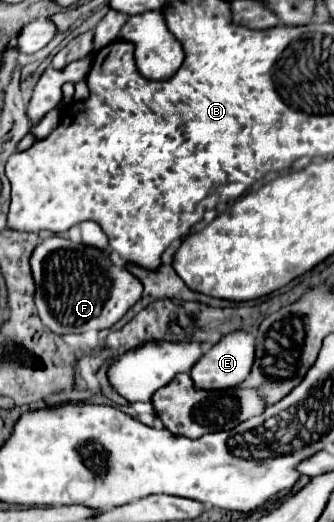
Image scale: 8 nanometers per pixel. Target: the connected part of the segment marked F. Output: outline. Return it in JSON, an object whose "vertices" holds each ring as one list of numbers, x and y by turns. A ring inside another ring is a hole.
{"vertices":[[51,235,43,243,39,243,31,255,31,271,35,277,35,305,39,309,41,321,57,335,67,335,67,333,81,335,89,329,101,331,115,325,139,301,143,293,143,285,125,267,117,267,111,263,113,261,109,251,85,243,75,243,61,235]]}

